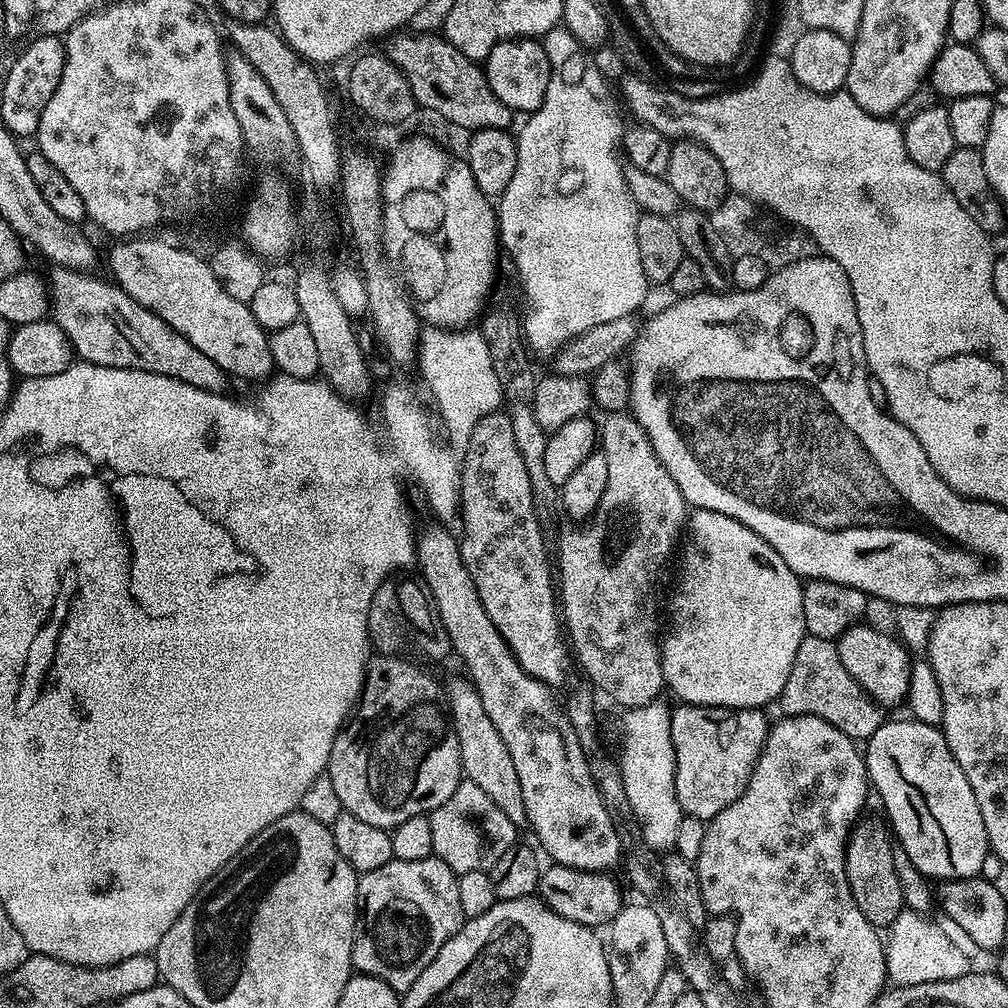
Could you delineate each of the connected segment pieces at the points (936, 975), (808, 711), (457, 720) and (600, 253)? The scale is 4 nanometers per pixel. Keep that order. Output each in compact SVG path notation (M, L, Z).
M903 909L889 927L885 956L889 981L897 987L922 985L932 981L950 981L965 976L972 962L957 949L956 945L942 932L937 921L910 909Z
M805 635L802 646L798 646L794 666L790 666L790 678L786 678L779 700L788 716L822 718L857 742L868 741L886 719L880 705L858 686L858 682L854 682L854 678L850 678L850 670L842 666L835 643L817 636Z
M461 678L446 684L446 700L448 715L452 721L452 729L458 738L460 751L460 767L463 775L474 786L478 786L510 818L517 826L527 825L526 802L522 802L522 785L518 782L518 773L514 771L514 762L510 759L510 750L506 750L506 742L502 742L502 734L494 730L494 722L490 722L490 714L486 714L486 706L482 706L482 698L471 680Z
M557 26L547 32L542 43L546 50L546 58L552 67L548 96L538 106L538 110L527 117L528 120L521 126L516 136L516 149L518 150L518 166L514 170L514 178L510 178L510 186L498 197L498 232L502 237L502 248L512 255L516 263L516 272L520 275L520 288L528 299L528 309L522 312L522 340L533 353L540 356L555 357L557 351L569 344L574 338L594 330L594 326L602 326L602 322L614 322L614 318L631 316L636 307L644 300L644 295L650 291L646 274L642 270L642 258L638 258L638 238L636 237L636 221L638 209L632 199L628 184L624 180L624 168L621 157L618 155L618 145L621 143L626 127L625 121L620 121L620 112L611 100L612 92L608 89L609 81L599 72L592 60L589 49L580 44L563 27Z

